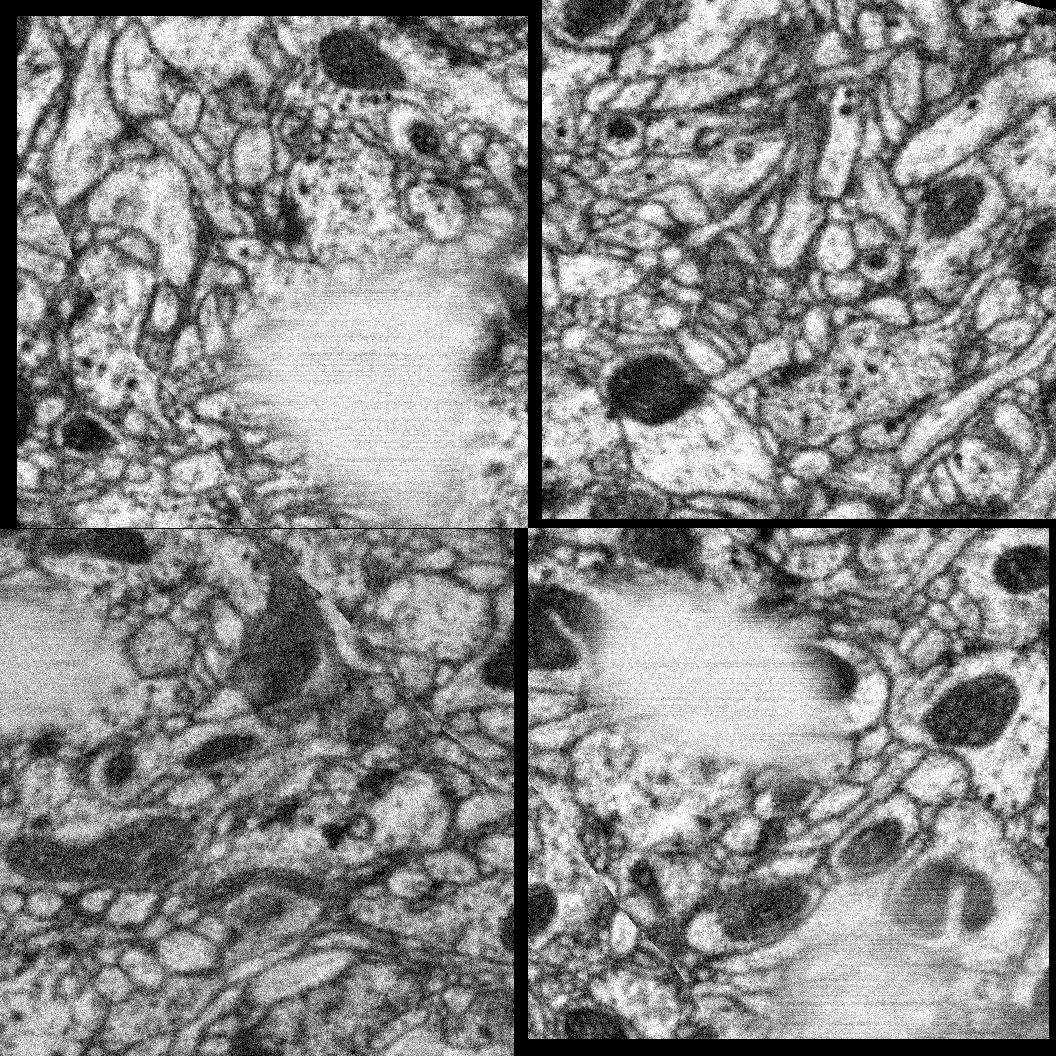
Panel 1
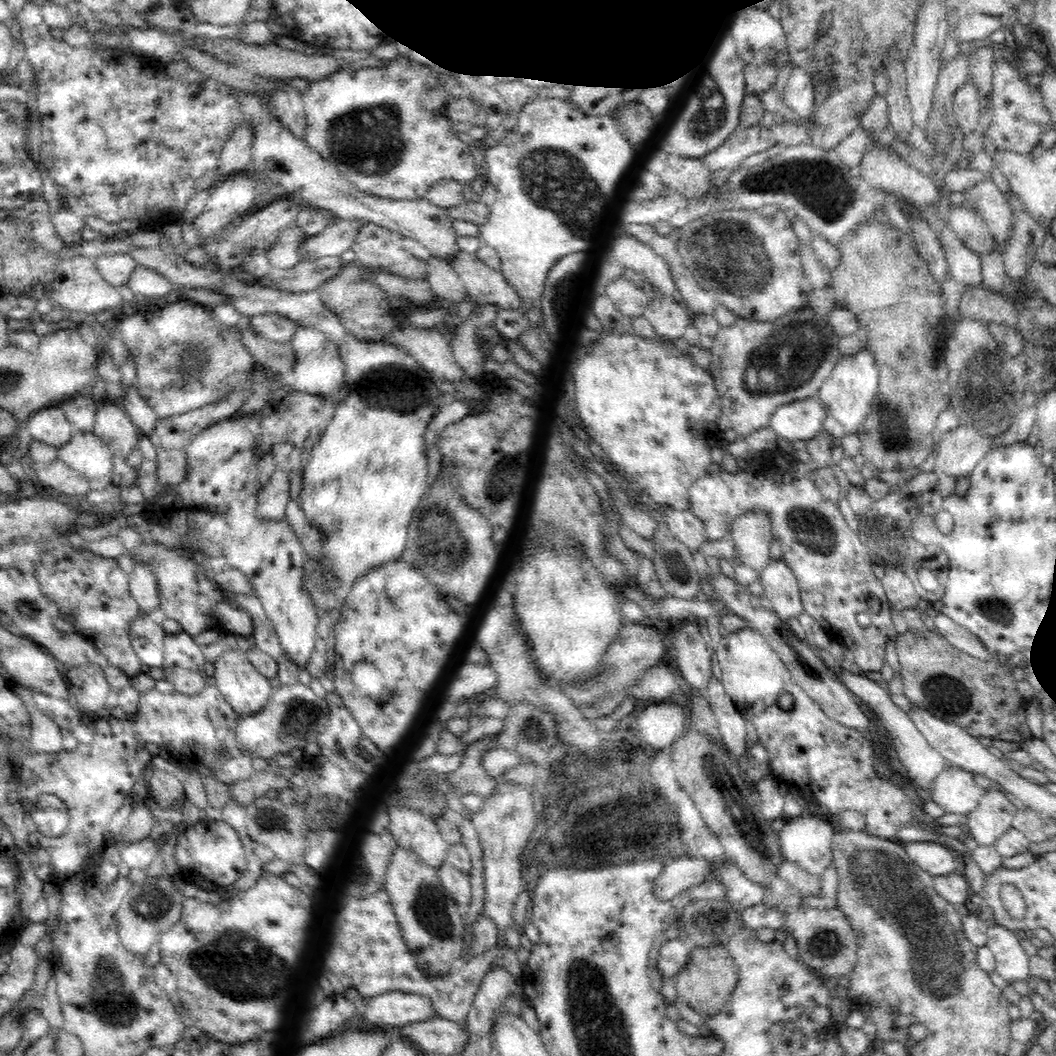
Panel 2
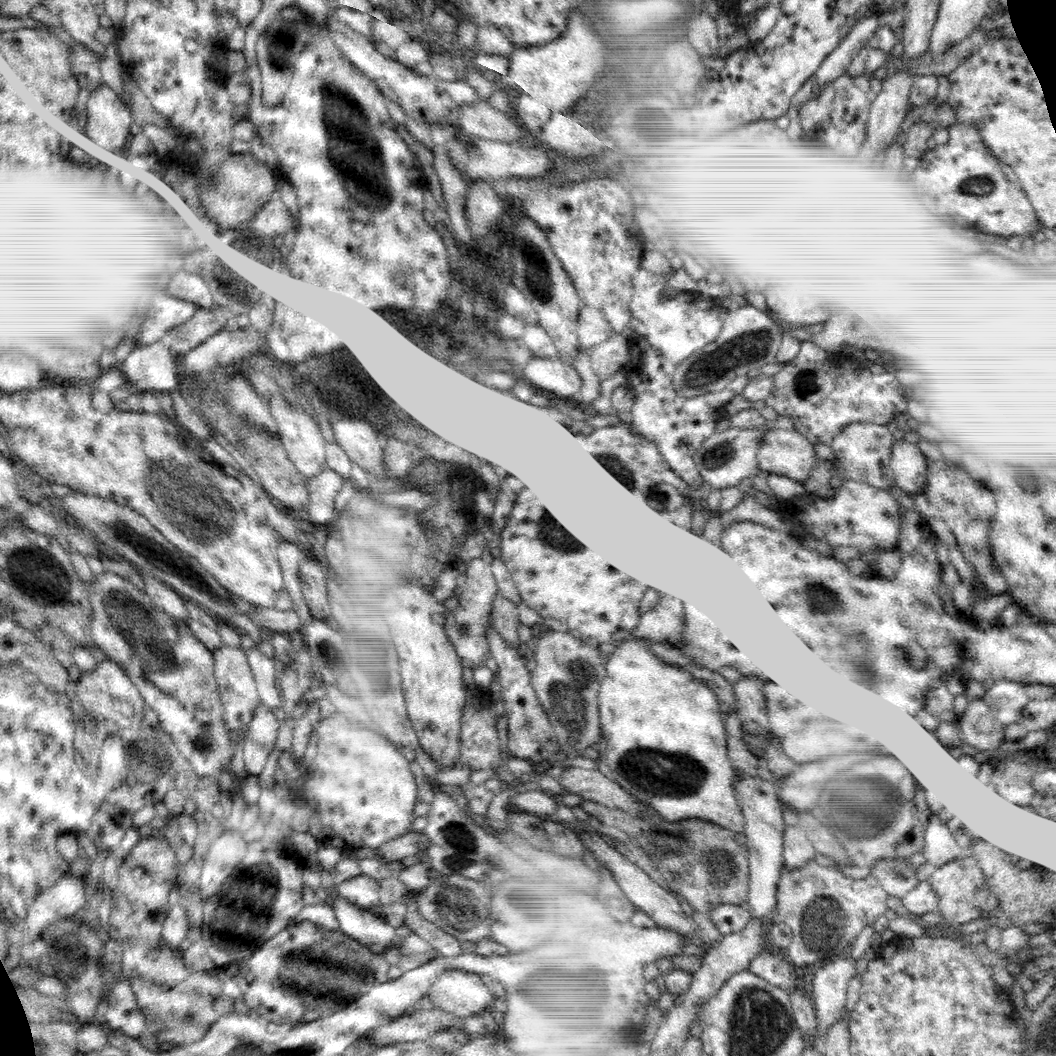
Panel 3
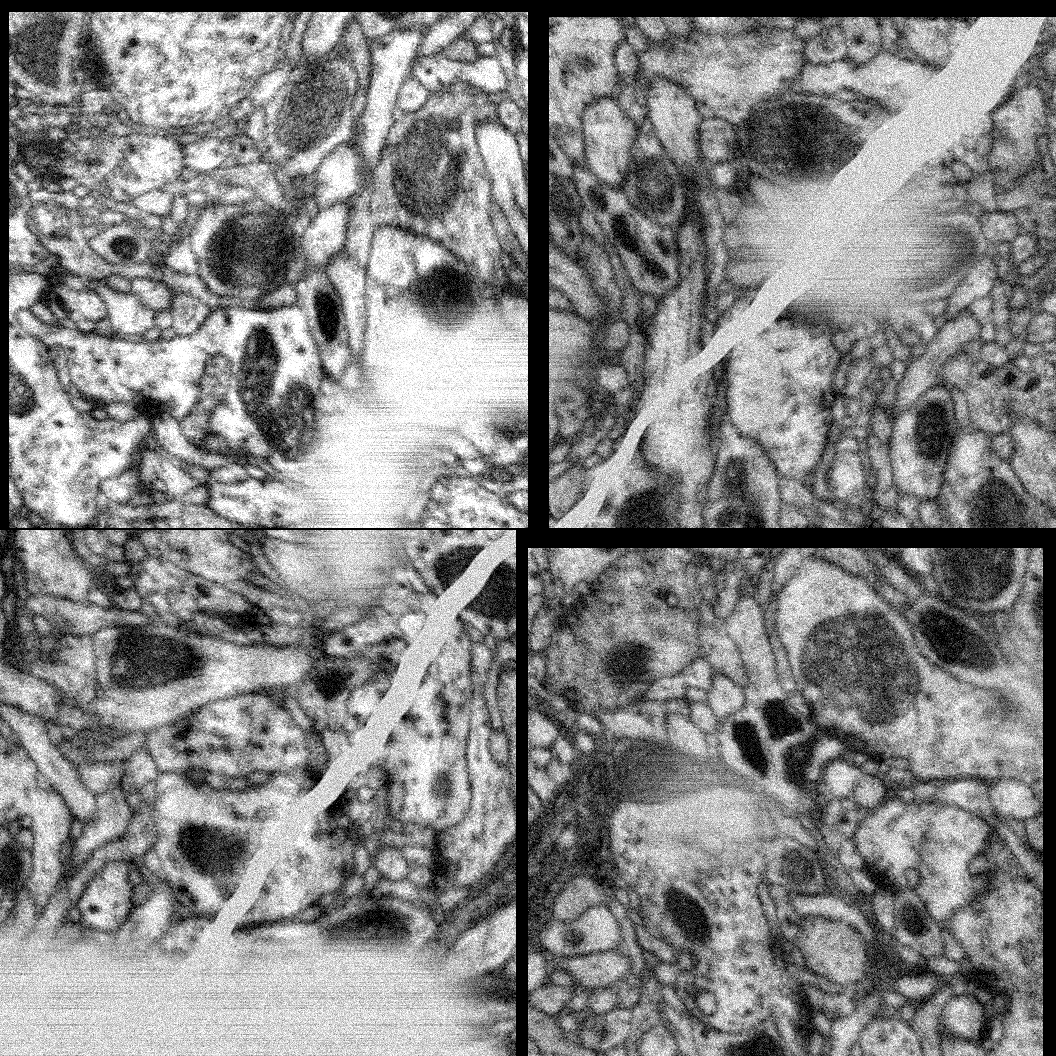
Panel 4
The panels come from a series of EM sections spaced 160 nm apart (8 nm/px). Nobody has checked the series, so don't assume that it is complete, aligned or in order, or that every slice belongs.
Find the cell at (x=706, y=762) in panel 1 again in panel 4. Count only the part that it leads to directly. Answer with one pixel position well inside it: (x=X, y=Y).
(x=779, y=376)

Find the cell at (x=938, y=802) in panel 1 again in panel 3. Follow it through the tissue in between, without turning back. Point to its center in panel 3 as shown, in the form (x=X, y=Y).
(x=460, y=994)

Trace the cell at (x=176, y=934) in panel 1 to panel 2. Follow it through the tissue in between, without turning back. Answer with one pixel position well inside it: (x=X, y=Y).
(x=956, y=793)

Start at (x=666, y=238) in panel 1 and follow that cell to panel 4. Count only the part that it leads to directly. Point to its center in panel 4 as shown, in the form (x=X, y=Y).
(x=193, y=543)

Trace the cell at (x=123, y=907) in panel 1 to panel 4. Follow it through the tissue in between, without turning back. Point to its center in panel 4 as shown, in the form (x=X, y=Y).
(x=1013, y=800)

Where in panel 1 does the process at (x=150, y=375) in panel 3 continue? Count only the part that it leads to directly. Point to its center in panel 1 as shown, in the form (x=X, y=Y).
(x=188, y=793)

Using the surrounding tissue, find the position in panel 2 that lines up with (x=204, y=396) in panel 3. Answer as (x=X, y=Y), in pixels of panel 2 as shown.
(x=747, y=818)

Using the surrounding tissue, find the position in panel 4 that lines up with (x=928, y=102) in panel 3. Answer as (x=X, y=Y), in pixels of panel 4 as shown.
(x=7, y=885)

